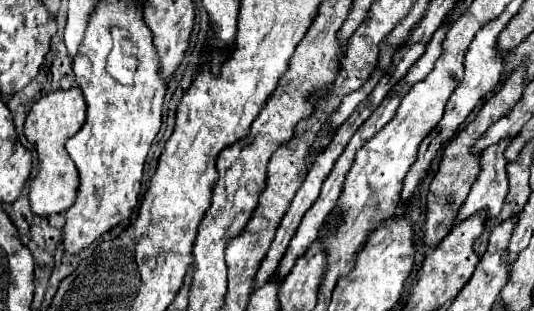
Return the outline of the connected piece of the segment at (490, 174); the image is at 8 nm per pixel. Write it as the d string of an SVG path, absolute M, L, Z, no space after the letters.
M502 139L500 143L486 147L480 155L480 175L472 185L472 191L458 211L458 221L468 219L482 207L488 211L488 217L498 217L506 193L508 193L508 171L506 171L506 157L504 151L512 143L512 139Z

